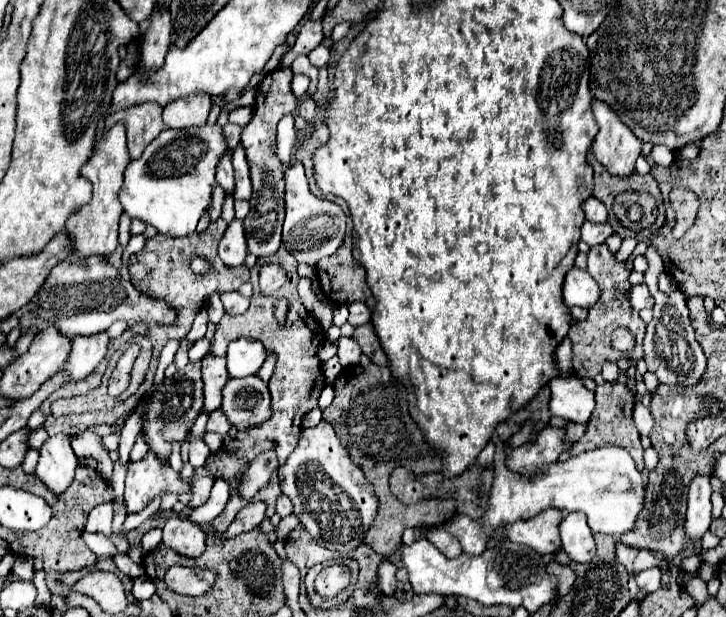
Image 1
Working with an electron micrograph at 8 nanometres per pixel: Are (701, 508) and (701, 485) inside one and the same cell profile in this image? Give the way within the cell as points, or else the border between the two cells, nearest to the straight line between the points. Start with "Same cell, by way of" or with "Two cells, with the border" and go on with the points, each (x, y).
Same cell, by way of (703, 496)

